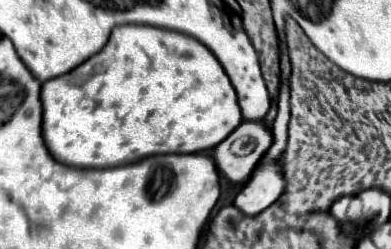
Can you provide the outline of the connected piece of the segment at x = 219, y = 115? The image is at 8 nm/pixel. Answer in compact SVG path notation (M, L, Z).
M148 25L114 27L110 41L106 43L106 47L100 53L92 55L88 61L84 61L82 65L78 65L72 71L44 81L44 85L40 89L40 101L44 107L44 111L42 111L42 137L44 137L44 143L50 151L50 155L64 165L82 167L82 169L104 169L104 167L128 165L128 163L136 163L144 157L152 157L152 155L160 155L160 153L196 153L202 149L210 149L210 147L216 147L242 121L242 113L240 113L240 107L236 101L236 91L234 91L228 75L224 73L222 65L218 63L218 59L212 55L212 51L208 51L208 47L204 47L200 41L196 41L188 35L168 31L168 29L148 27Z

